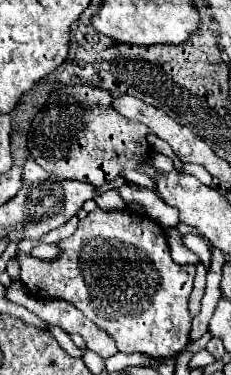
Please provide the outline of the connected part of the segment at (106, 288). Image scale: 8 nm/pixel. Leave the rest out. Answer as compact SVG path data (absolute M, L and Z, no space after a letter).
M95 209L93 213L89 213L85 219L79 221L79 227L77 231L69 237L69 239L63 239L59 241L59 257L53 259L53 261L45 261L45 259L37 259L37 257L31 257L31 255L21 255L21 281L25 283L25 287L29 289L31 295L35 297L41 297L41 299L63 299L63 301L69 301L73 303L77 309L83 311L83 315L87 319L91 319L93 323L97 323L101 329L105 329L115 341L117 341L117 349L123 351L123 353L143 353L151 359L163 359L163 357L177 357L183 347L189 343L189 331L191 331L191 315L187 311L187 299L189 299L189 293L193 289L193 277L195 277L195 265L177 265L173 259L171 259L171 253L169 253L169 243L163 235L163 229L153 221L149 219L143 211L131 211L131 209L121 209L121 211L103 211L103 209Z

